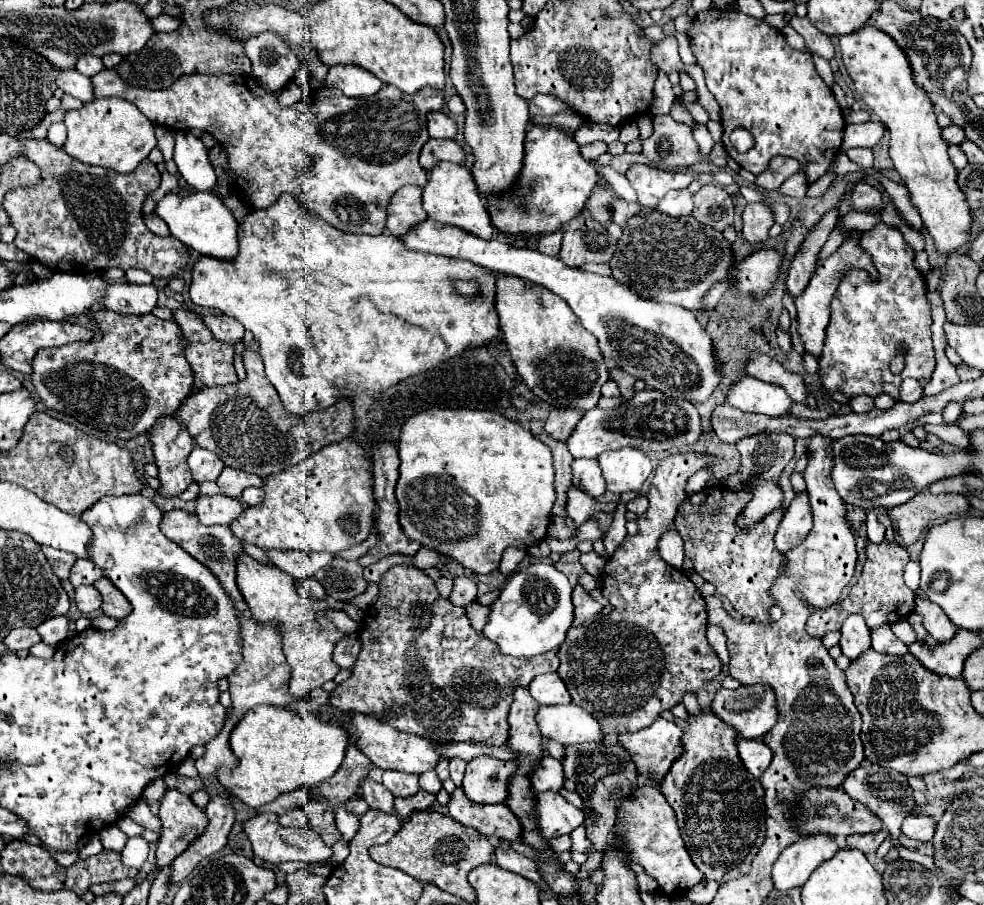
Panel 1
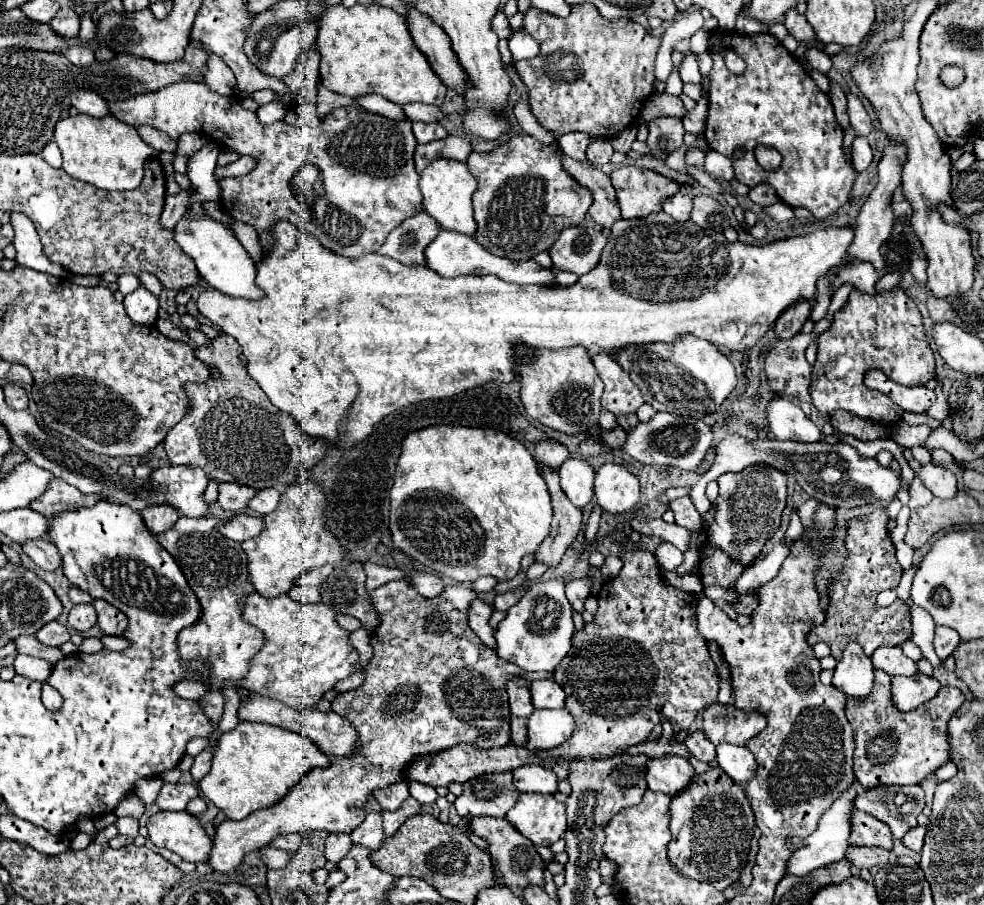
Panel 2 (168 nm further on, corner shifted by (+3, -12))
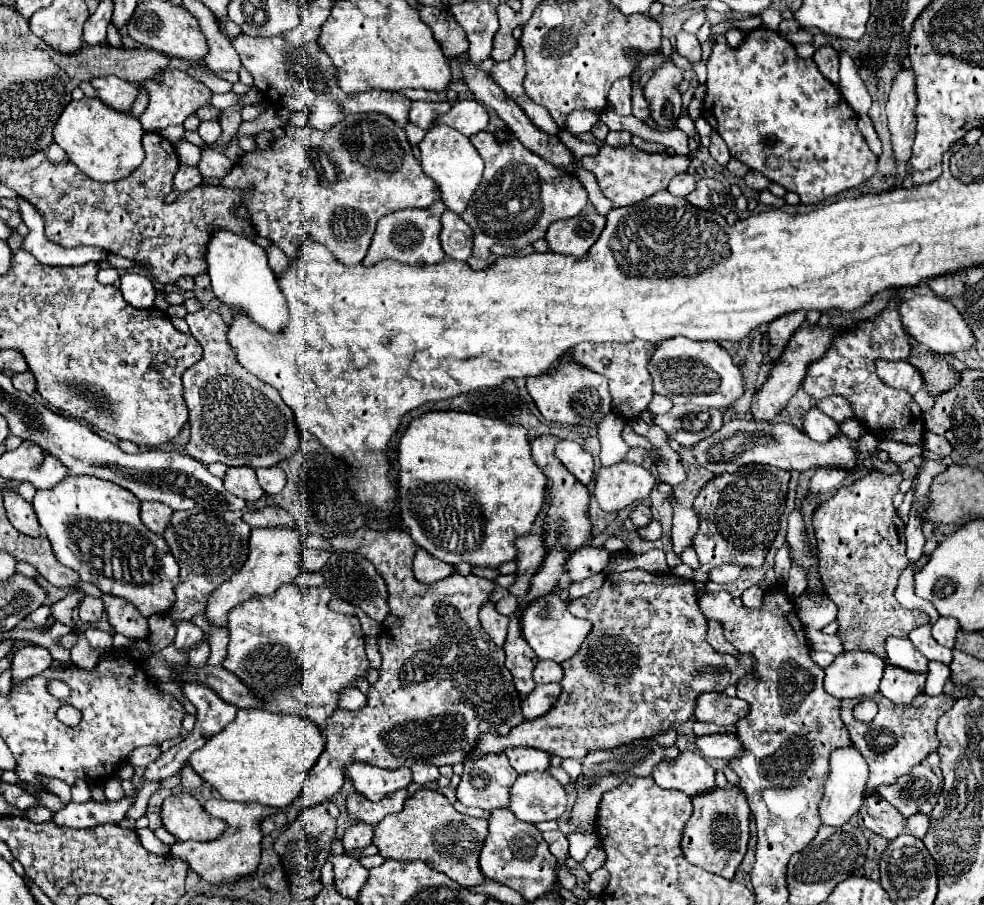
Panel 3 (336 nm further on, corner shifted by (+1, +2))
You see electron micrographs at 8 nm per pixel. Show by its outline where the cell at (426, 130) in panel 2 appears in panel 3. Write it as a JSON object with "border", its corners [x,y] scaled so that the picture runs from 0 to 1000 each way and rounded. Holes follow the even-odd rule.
{"border":[[[420,113],[418,124],[416,124],[416,133],[426,141],[436,144],[438,135],[444,128],[452,126],[456,119],[458,119],[456,113]]]}

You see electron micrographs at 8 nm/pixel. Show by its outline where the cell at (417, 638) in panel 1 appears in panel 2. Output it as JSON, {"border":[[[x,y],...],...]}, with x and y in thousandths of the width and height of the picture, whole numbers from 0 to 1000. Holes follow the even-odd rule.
{"border":[[[399,641],[399,643],[393,643],[381,652],[375,654],[377,656],[377,665],[385,678],[385,685],[387,690],[383,692],[383,696],[377,701],[377,714],[379,714],[379,727],[377,731],[373,734],[371,738],[371,754],[357,762],[357,765],[349,765],[345,767],[340,773],[338,773],[338,787],[347,789],[349,793],[355,796],[355,800],[363,807],[363,822],[359,827],[359,831],[353,835],[353,838],[336,838],[336,844],[332,849],[320,849],[316,851],[286,886],[282,886],[279,891],[275,893],[269,893],[269,895],[261,895],[257,897],[255,902],[251,902],[249,906],[245,908],[237,908],[237,906],[229,906],[221,913],[218,917],[218,924],[216,924],[216,930],[218,930],[218,937],[212,946],[212,957],[223,964],[223,966],[235,966],[239,964],[245,952],[247,952],[247,946],[251,941],[257,941],[257,939],[263,939],[265,935],[273,933],[277,926],[286,924],[286,922],[294,922],[294,919],[308,919],[308,917],[332,917],[332,919],[353,919],[357,922],[369,906],[371,906],[371,897],[367,895],[373,880],[381,873],[381,871],[393,871],[395,866],[401,866],[401,864],[410,864],[410,851],[424,838],[428,835],[436,835],[436,833],[444,833],[444,831],[450,831],[454,827],[460,827],[464,822],[485,822],[485,824],[491,824],[491,827],[501,827],[501,824],[513,824],[519,815],[519,802],[517,802],[517,776],[515,776],[515,762],[513,762],[513,756],[515,751],[523,749],[523,747],[536,747],[538,754],[542,751],[548,751],[548,749],[560,749],[560,745],[554,745],[554,743],[538,743],[534,745],[529,738],[525,738],[523,734],[517,734],[513,729],[509,729],[499,716],[495,716],[487,705],[485,701],[477,694],[477,685],[475,685],[475,674],[477,674],[477,667],[485,661],[485,654],[475,650],[475,648],[456,648],[452,656],[446,656],[442,661],[430,661],[428,656],[424,656],[414,641]]]}

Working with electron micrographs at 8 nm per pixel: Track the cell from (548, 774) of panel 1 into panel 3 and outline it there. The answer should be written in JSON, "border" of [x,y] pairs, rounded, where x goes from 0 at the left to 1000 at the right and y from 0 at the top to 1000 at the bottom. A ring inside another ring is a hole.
{"border":[[[519,827],[513,829],[519,846],[527,853],[554,853],[560,844],[560,835],[552,829],[540,829],[540,827]]]}

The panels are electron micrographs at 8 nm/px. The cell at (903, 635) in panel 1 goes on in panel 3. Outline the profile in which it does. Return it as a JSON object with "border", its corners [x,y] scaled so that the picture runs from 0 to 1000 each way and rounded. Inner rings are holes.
{"border":[[[946,690],[930,694],[924,698],[924,707],[928,709],[928,714],[942,727],[942,729],[954,729],[958,734],[966,731],[966,718],[958,716],[950,709],[950,705],[946,703]]]}

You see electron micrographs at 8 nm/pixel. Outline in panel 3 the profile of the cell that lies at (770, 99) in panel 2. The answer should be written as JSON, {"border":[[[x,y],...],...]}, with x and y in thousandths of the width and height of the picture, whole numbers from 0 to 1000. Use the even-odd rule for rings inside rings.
{"border":[[[773,29],[763,33],[749,53],[725,51],[718,77],[721,84],[714,110],[714,130],[739,157],[747,177],[773,190],[784,201],[810,212],[816,225],[834,225],[838,219],[873,206],[885,197],[885,190],[889,190],[891,172],[885,170],[881,157],[871,144],[871,126],[859,113],[855,102],[845,95],[840,86],[836,86],[828,69],[810,62],[808,51],[794,38]],[[779,152],[788,152],[790,157],[779,161]]]}

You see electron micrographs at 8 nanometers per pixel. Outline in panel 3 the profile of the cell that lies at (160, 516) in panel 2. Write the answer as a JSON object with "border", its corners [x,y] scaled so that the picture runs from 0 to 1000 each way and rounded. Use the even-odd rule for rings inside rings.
{"border":[[[143,555],[143,575],[151,586],[158,586],[158,590],[166,590],[174,568],[176,564],[166,555]]]}

